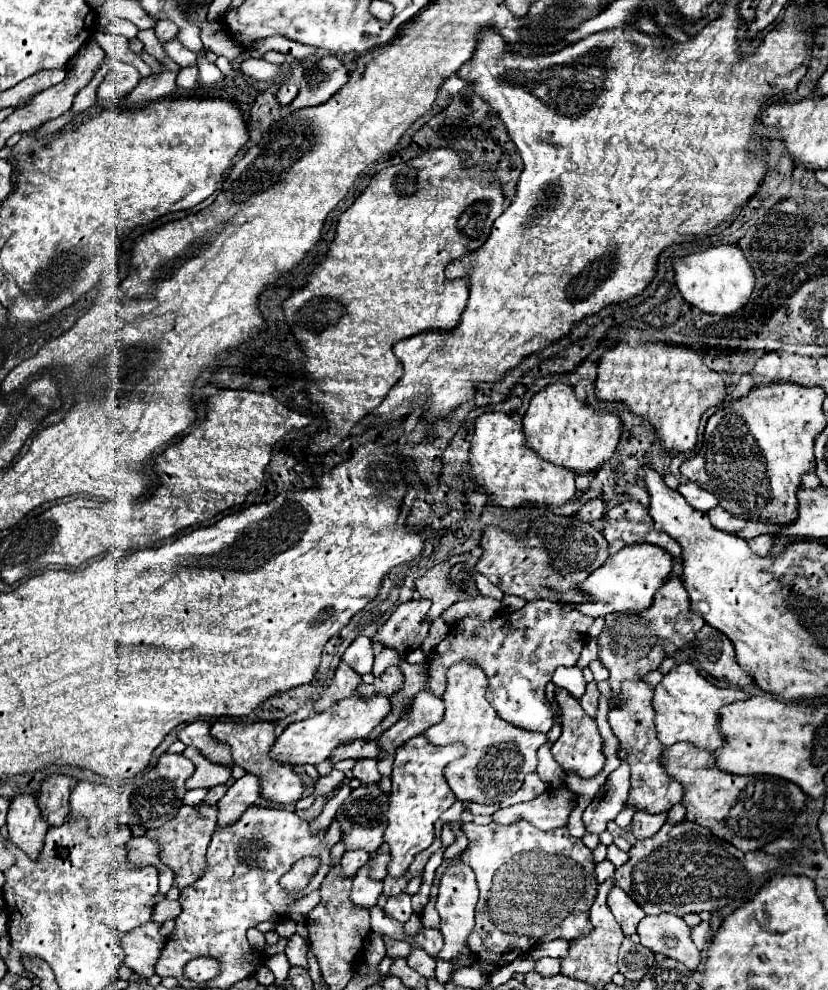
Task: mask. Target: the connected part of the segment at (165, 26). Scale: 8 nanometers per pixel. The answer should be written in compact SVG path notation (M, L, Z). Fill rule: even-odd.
M159 20L157 26L155 26L155 34L157 34L157 38L159 38L161 42L175 38L177 32L179 32L179 30L175 28L175 24L171 24L171 20Z

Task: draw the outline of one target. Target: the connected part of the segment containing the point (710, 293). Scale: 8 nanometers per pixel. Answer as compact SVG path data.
M715 246L705 252L677 258L673 262L673 268L677 288L683 294L685 302L707 314L731 316L749 302L749 296L755 286L753 270L739 246Z

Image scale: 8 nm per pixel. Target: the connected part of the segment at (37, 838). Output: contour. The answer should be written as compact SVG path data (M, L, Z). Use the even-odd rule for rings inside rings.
M23 794L11 802L7 814L7 832L9 840L17 848L21 848L31 860L39 858L47 834L47 824L41 816L35 796Z

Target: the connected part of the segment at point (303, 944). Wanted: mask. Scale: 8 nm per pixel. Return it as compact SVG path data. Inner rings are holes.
M295 934L287 942L285 954L287 954L287 960L289 960L291 966L301 966L301 968L309 970L309 964L307 964L307 940L305 938L301 938L299 934Z

